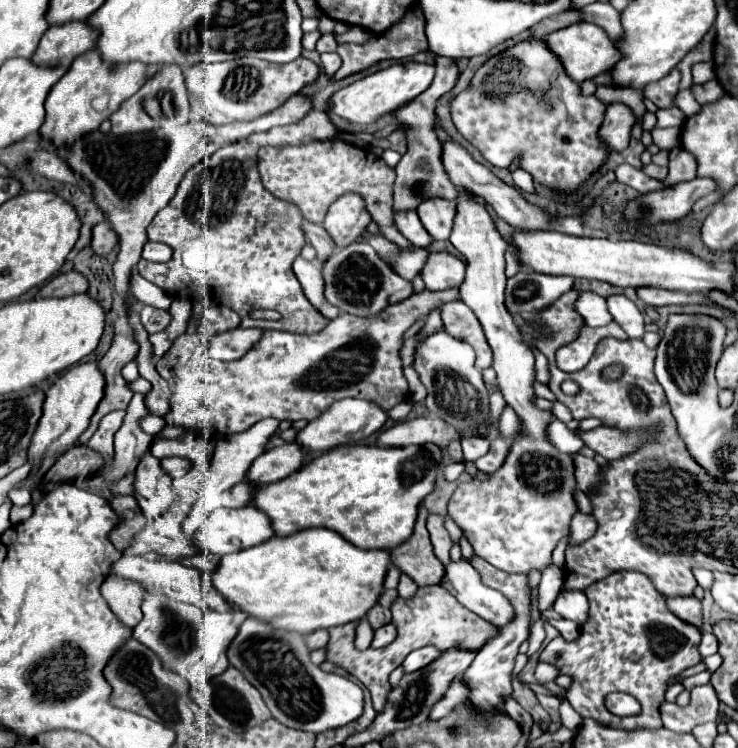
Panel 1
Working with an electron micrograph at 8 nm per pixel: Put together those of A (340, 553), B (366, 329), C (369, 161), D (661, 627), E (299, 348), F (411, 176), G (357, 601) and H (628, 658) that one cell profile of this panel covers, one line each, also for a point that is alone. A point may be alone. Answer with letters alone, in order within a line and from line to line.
A G
B E
C
D H
F

